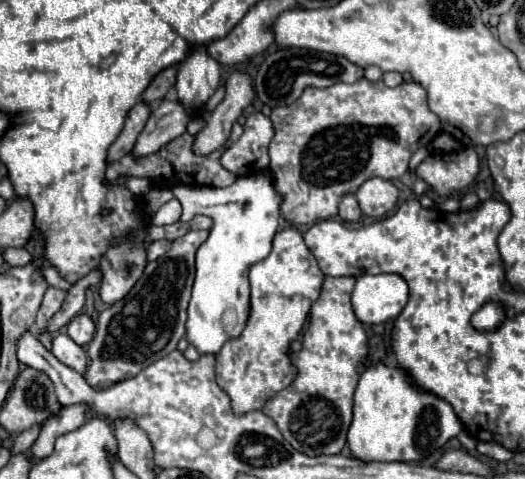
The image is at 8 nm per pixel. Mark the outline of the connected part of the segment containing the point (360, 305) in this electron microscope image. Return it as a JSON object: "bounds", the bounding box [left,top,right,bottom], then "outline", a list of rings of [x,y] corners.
{"bounds":[351,273,409,325],"outline":[[[381,273],[357,277],[351,303],[355,317],[365,325],[379,325],[395,319],[409,299],[403,277]]]}

